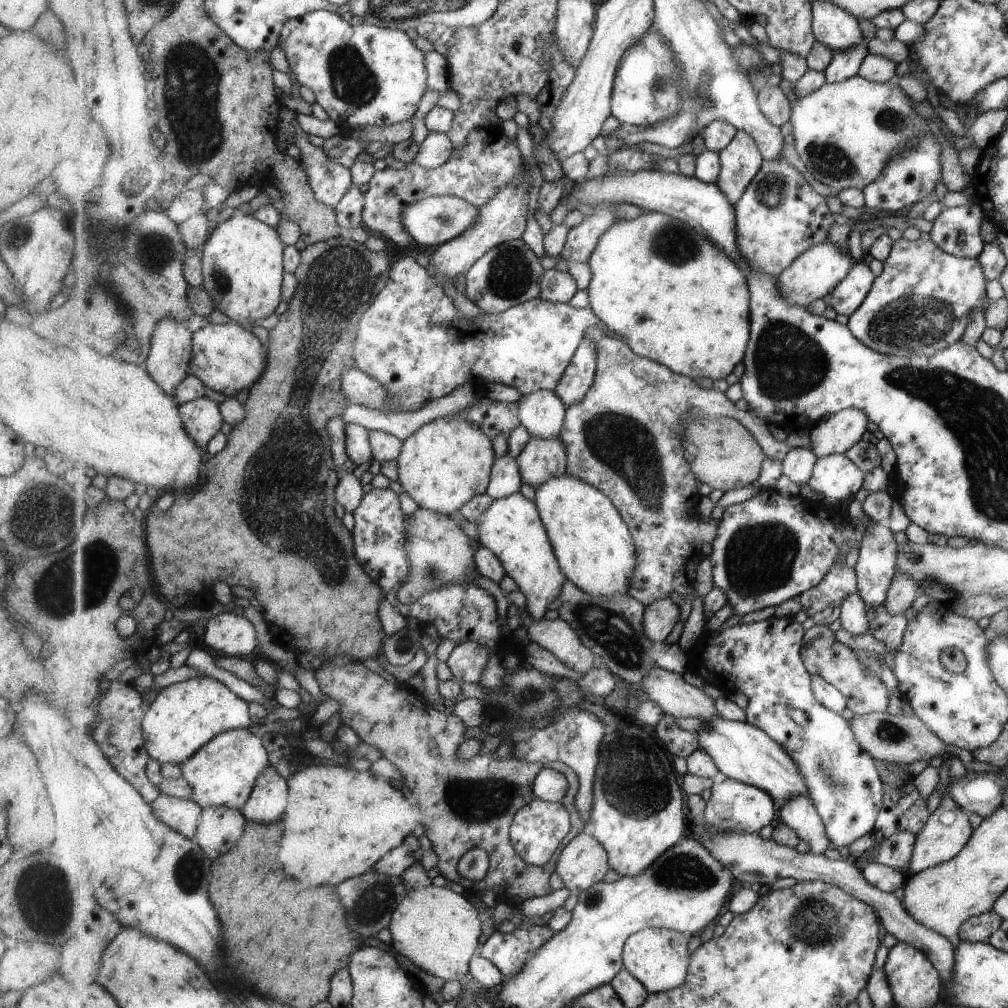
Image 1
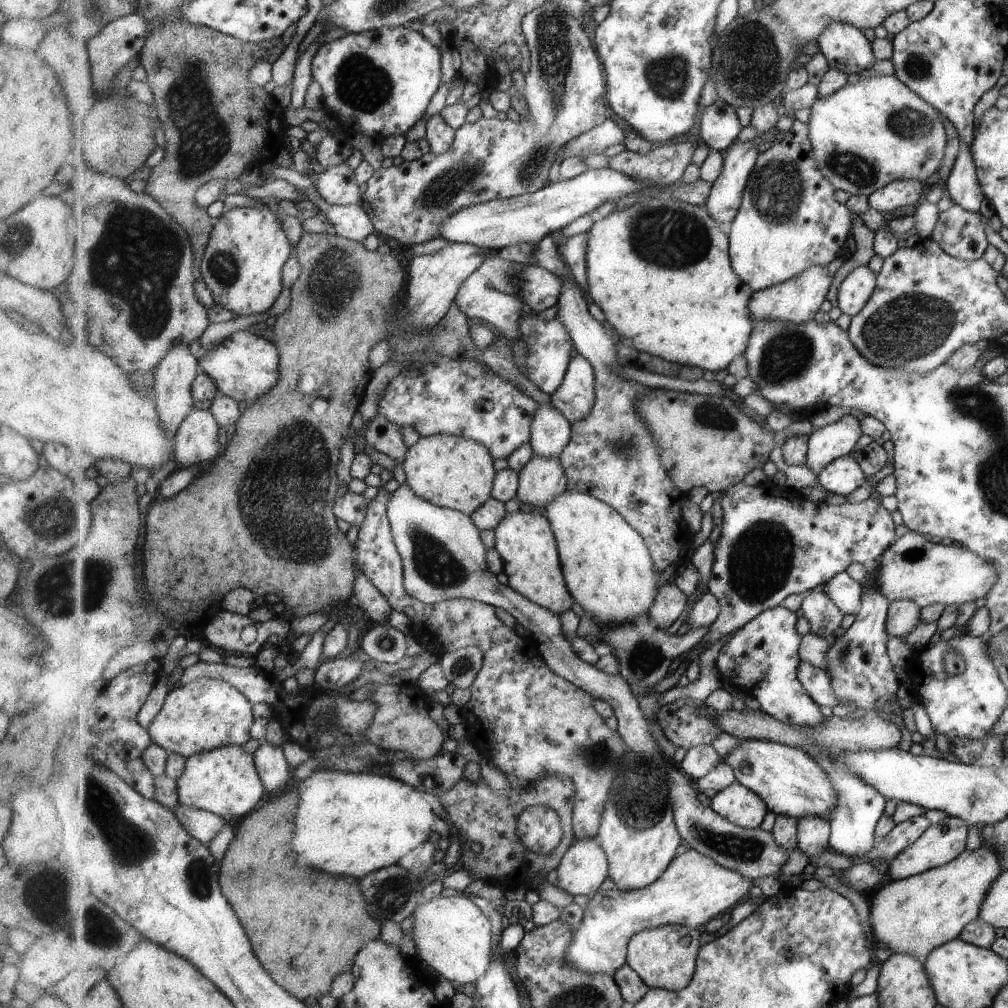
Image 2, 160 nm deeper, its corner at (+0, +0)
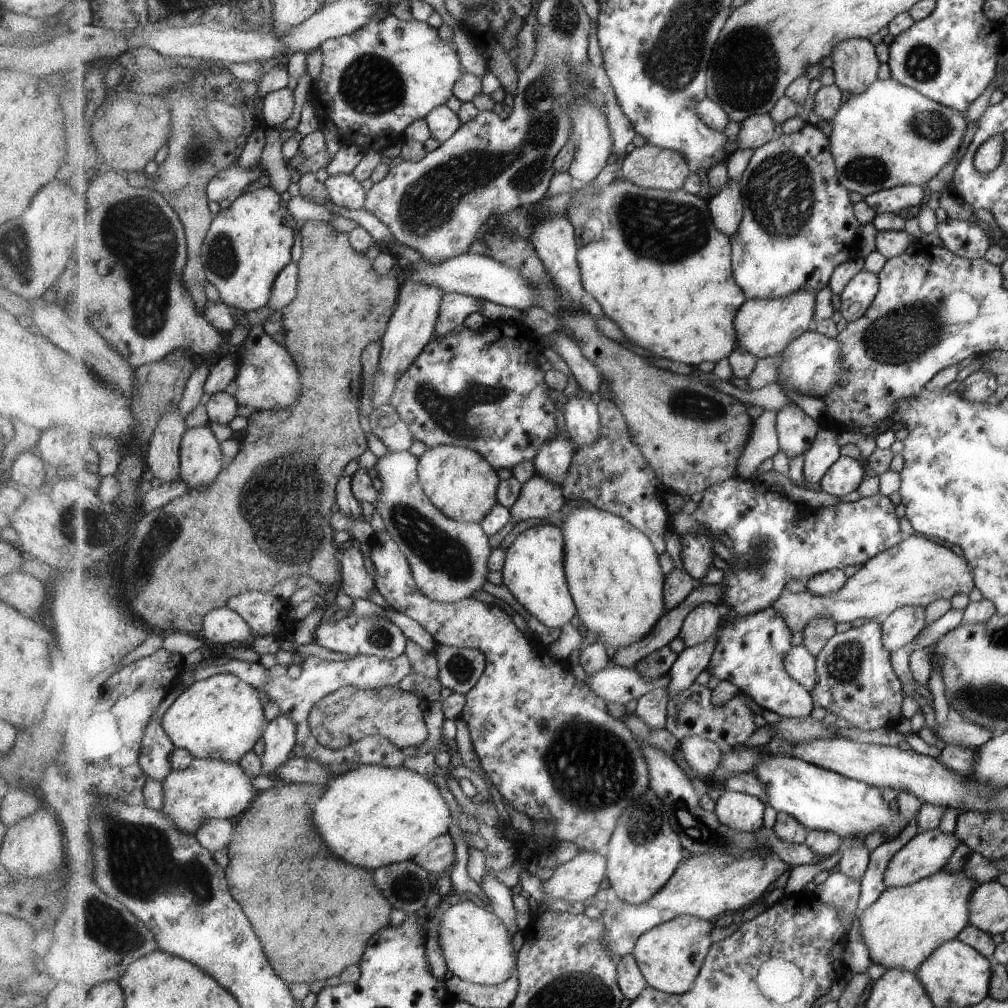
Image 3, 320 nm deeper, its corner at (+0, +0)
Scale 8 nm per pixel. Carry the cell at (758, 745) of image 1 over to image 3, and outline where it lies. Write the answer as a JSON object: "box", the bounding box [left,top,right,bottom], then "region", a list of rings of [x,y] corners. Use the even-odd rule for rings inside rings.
{"box":[751,757,905,841],"region":[[[769,757],[751,773],[755,773],[766,787],[768,795],[767,804],[773,806],[778,813],[785,812],[795,816],[800,824],[811,831],[834,833],[843,839],[865,839],[869,834],[879,833],[884,841],[895,839],[905,828],[899,822],[898,812],[891,812],[888,803],[882,798],[882,792],[874,785],[842,776],[834,772],[800,759],[788,757]]]}

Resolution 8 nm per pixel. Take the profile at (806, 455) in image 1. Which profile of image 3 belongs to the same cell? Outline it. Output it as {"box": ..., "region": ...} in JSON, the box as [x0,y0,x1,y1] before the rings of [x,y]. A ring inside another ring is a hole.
{"box":[778,403,821,459],"region":[[[795,403],[778,412],[780,448],[788,459],[807,453],[814,446],[821,428],[821,424]]]}

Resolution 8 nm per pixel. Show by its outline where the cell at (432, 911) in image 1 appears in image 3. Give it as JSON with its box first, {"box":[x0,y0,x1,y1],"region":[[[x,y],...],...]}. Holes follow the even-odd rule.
{"box":[438,901,518,985],"region":[[[461,901],[449,906],[444,912],[438,927],[439,946],[443,951],[447,968],[453,975],[472,983],[498,985],[511,978],[518,968],[518,952],[513,946],[512,932],[502,918],[488,907],[479,908],[475,902]]]}

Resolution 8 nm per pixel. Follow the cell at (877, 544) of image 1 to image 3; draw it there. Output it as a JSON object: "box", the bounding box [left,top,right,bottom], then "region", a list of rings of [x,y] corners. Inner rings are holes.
{"box":[812,618,903,731],"region":[[[881,618],[867,621],[859,628],[851,628],[845,633],[838,633],[816,657],[817,684],[812,688],[812,696],[817,704],[836,716],[846,719],[851,725],[863,731],[880,727],[903,728],[901,718],[901,684],[889,666],[890,654],[883,649]]]}

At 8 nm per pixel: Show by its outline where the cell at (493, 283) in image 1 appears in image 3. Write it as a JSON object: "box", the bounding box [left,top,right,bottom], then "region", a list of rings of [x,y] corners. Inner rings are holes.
{"box":[434,293,484,337],"region":[[[445,293],[442,298],[442,307],[440,308],[440,315],[434,334],[444,337],[457,328],[461,328],[467,317],[475,316],[479,313],[483,308],[481,303],[484,301],[471,295]]]}

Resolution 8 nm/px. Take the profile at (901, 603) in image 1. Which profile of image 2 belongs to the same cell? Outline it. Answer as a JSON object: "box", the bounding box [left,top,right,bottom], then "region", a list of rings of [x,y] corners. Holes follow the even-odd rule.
{"box":[886,599,920,639],"region":[[[901,599],[889,604],[886,611],[886,629],[889,636],[902,639],[920,622],[920,608],[910,600]]]}

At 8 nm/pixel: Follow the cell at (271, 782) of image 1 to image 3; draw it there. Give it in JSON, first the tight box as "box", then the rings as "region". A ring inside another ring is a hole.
{"box":[261,713,298,777],"region":[[[280,713],[272,721],[267,722],[266,731],[264,732],[263,738],[266,742],[265,754],[261,757],[261,774],[273,777],[274,772],[282,765],[285,764],[287,759],[291,759],[291,752],[294,751],[297,742],[297,731],[298,726],[290,719],[289,715]]]}

